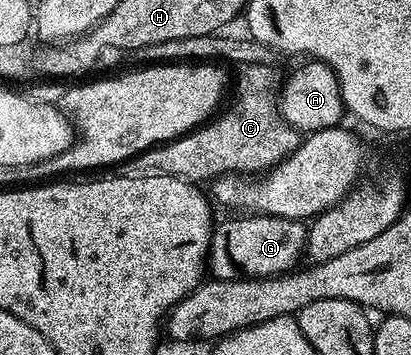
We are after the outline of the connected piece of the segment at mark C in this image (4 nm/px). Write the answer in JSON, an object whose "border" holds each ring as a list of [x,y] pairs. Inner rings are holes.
{"border":[[[243,63],[238,65],[235,70],[237,71],[237,78],[235,74],[235,81],[231,86],[231,98],[234,98],[234,102],[231,103],[232,101],[230,101],[228,103],[228,106],[230,105],[229,110],[227,106],[227,108],[222,109],[216,117],[206,122],[205,125],[198,126],[196,130],[189,131],[189,133],[183,135],[183,137],[175,139],[174,142],[166,142],[160,146],[153,147],[151,150],[144,150],[141,154],[136,154],[136,156],[131,159],[131,167],[133,166],[133,170],[131,170],[132,177],[146,178],[152,174],[174,174],[176,178],[183,178],[186,182],[205,184],[212,179],[220,178],[223,174],[244,174],[246,176],[253,176],[258,172],[272,170],[274,166],[281,163],[291,152],[295,152],[295,148],[300,144],[302,139],[302,135],[294,130],[293,127],[287,125],[285,119],[281,117],[279,109],[279,74],[277,78],[277,68],[276,65],[267,63]]]}

